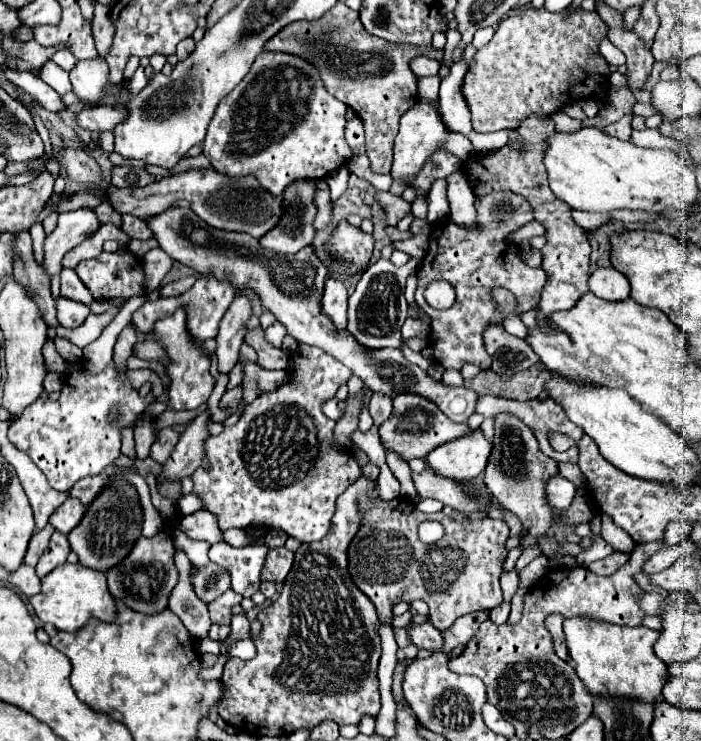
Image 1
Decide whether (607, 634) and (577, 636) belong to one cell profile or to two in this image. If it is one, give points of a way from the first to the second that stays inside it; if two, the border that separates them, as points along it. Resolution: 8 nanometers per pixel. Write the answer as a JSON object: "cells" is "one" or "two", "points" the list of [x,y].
{"cells":"one","points":[[593,643]]}

